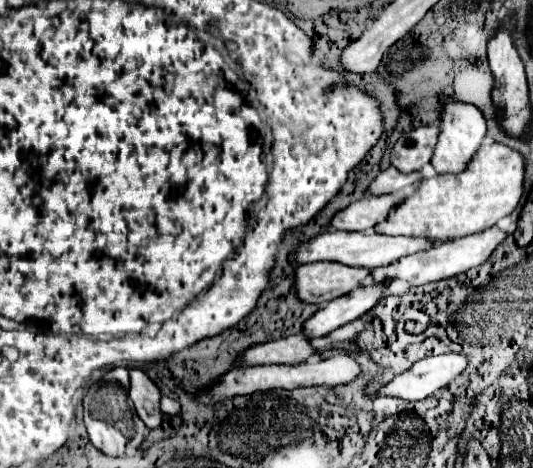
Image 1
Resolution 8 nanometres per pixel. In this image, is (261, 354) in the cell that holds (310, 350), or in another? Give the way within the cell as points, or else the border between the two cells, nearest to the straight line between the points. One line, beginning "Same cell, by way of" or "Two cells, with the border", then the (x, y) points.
Same cell, by way of (285, 350)

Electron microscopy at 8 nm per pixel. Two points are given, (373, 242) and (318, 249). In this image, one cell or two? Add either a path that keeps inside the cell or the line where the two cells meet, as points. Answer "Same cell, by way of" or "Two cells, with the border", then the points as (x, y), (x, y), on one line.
Same cell, by way of (346, 241)

